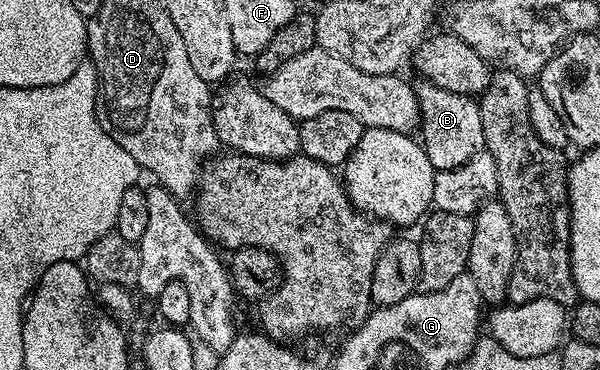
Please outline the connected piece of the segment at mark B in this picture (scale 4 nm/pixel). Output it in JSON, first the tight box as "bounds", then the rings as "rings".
{"bounds":[414,79,484,169],"rings":[[[420,79],[414,85],[416,102],[420,108],[418,137],[422,142],[432,168],[453,169],[460,167],[484,149],[482,115],[479,104],[471,97],[463,97],[454,91],[442,91],[442,87],[430,85]]]}

